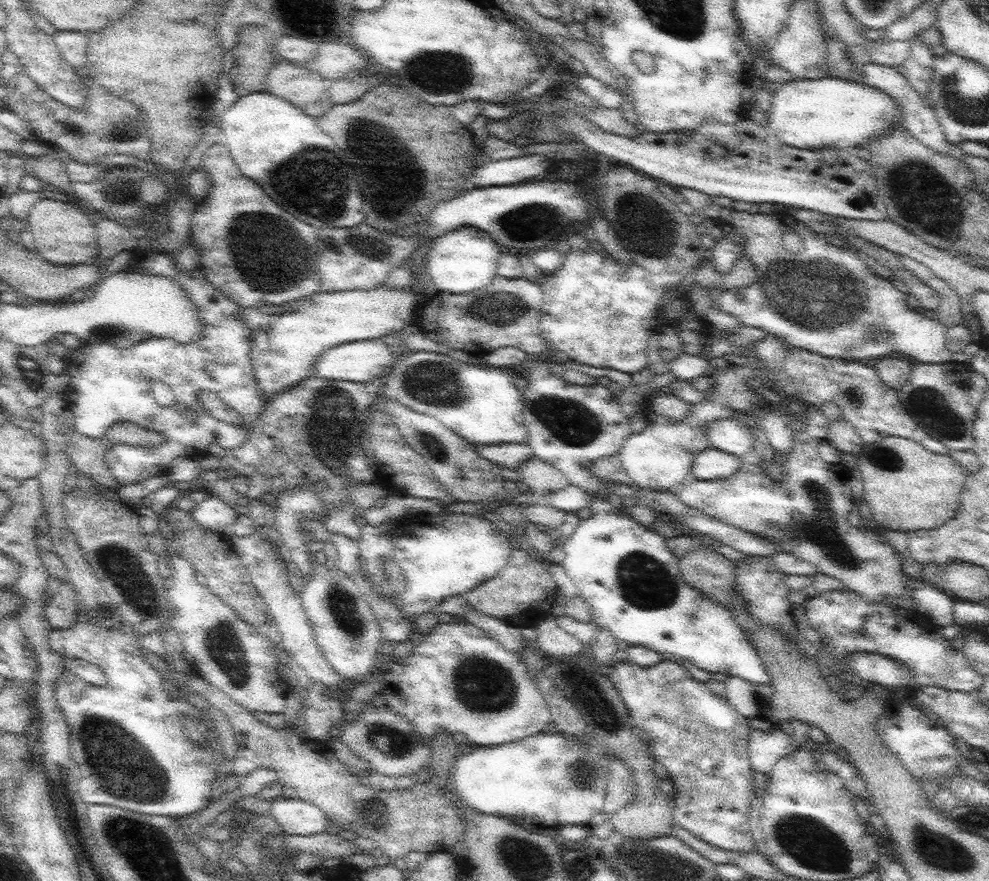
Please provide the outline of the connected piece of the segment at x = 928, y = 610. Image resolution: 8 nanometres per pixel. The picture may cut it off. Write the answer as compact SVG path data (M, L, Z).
M919 580L907 582L907 592L911 592L911 596L915 598L917 612L929 618L929 622L933 622L939 628L953 624L955 598L951 594L945 594L943 590Z

